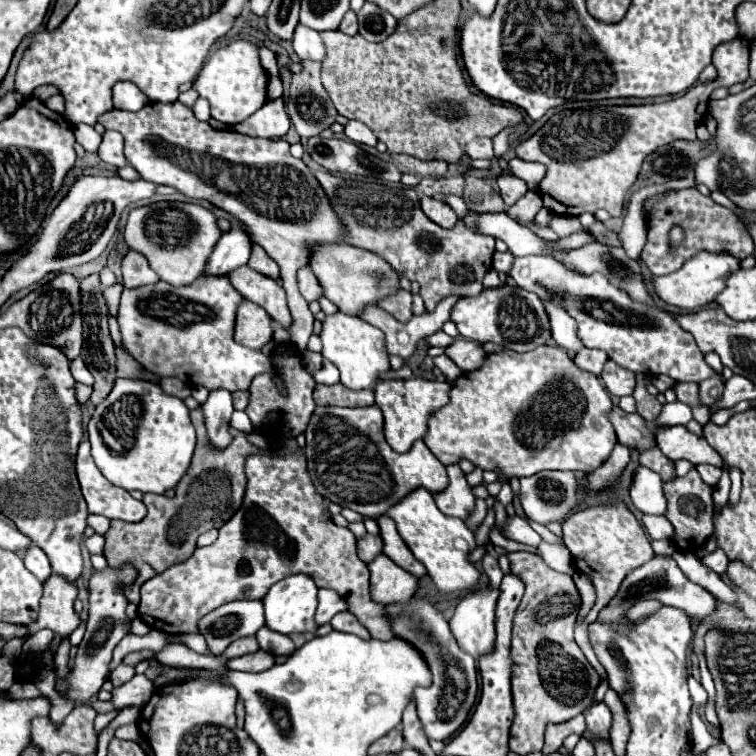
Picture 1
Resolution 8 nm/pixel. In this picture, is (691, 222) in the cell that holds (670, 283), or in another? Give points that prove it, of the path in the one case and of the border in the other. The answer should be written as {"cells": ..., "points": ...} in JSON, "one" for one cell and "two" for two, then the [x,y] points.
{"cells":"two","points":[[655,276],[662,276],[679,270],[689,258],[702,251],[725,253],[740,261]]}

